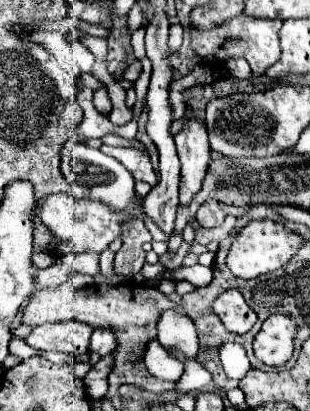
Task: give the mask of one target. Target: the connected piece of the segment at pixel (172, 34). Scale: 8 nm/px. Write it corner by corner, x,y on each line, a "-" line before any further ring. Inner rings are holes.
173,23
169,27
169,55
173,55
179,49
181,41
183,41
183,27
179,23

